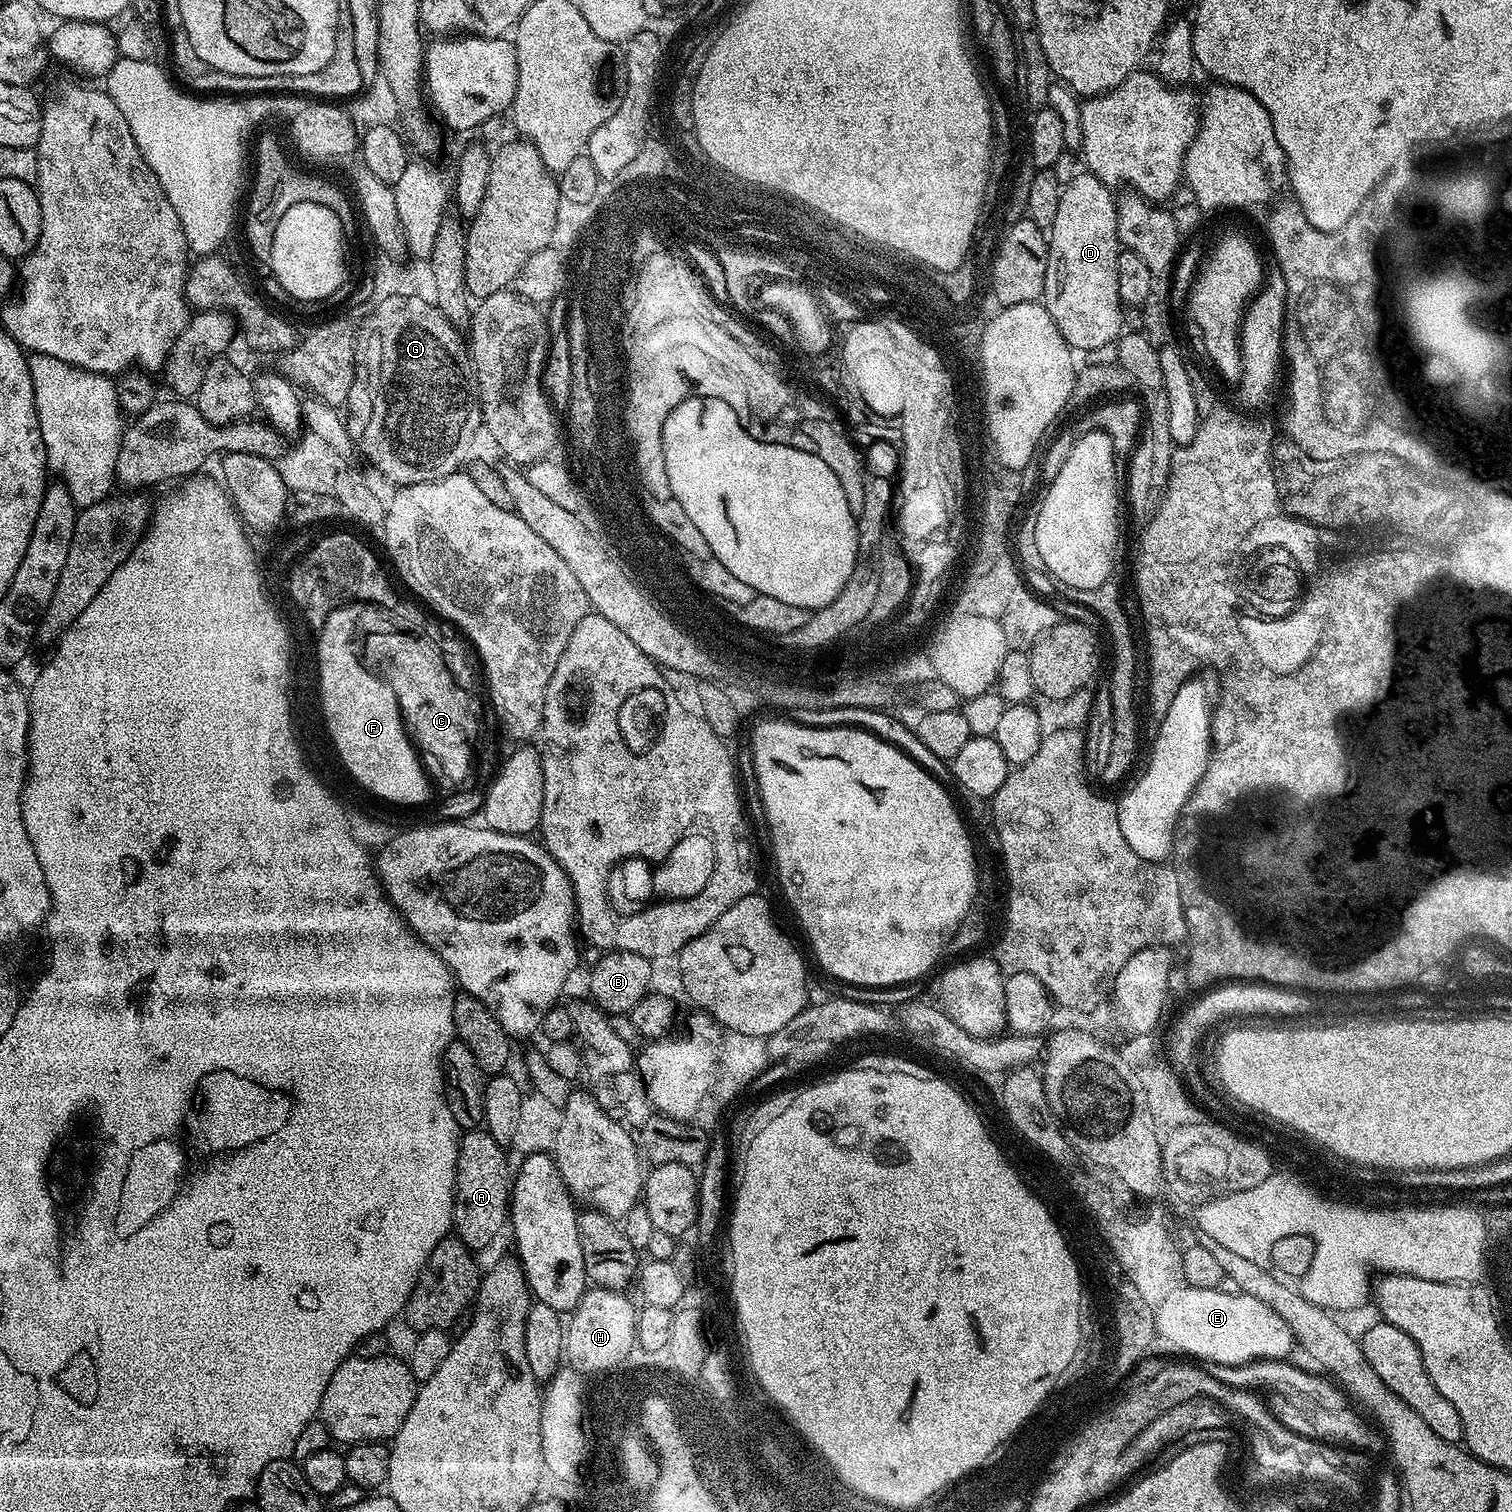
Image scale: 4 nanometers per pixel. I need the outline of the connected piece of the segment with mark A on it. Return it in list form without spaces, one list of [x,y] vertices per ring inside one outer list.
[[[468,1130],[461,1135],[460,1145],[458,1146],[458,1162],[456,1163],[456,1193],[454,1194],[454,1206],[452,1207],[452,1227],[457,1240],[461,1240],[470,1250],[476,1248],[488,1248],[492,1244],[492,1239],[500,1232],[500,1227],[505,1227],[506,1221],[510,1216],[510,1168],[508,1172],[508,1160],[504,1157],[506,1152],[505,1145],[494,1142],[492,1135],[486,1130]]]

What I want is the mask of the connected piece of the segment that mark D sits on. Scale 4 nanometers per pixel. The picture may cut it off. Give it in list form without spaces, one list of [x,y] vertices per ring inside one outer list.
[[[1087,170],[1064,186],[1058,198],[1058,214],[1054,214],[1048,236],[1050,267],[1042,300],[1073,350],[1106,346],[1122,332],[1122,297],[1116,277],[1118,254],[1122,251],[1117,207],[1113,189]]]

